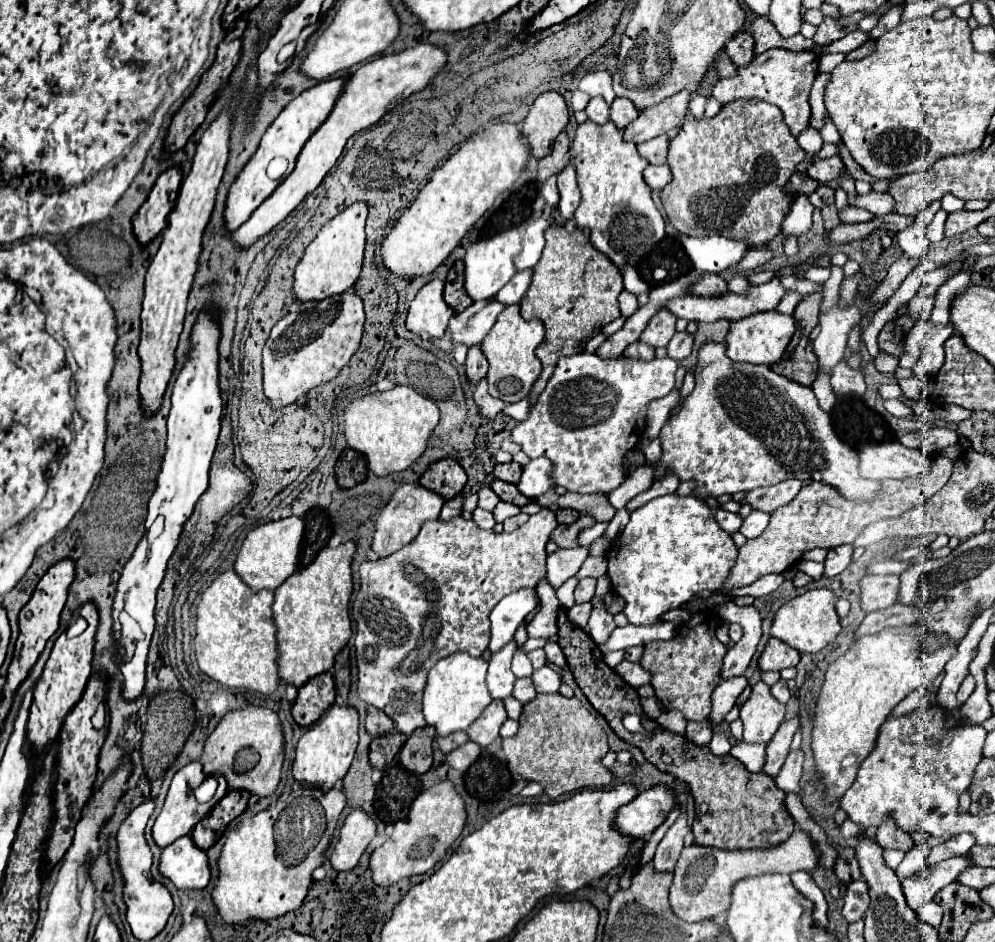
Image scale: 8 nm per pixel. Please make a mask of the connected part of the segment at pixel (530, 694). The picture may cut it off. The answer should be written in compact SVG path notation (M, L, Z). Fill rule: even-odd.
M523 677L523 679L517 679L515 683L515 691L513 691L513 697L519 699L521 703L529 703L537 697L537 691L533 689L533 681L531 677Z

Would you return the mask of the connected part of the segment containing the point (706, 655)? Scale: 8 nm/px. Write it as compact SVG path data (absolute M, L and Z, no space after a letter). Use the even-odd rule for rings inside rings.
M697 613L679 629L677 637L671 641L653 641L645 645L641 665L653 675L651 685L655 687L657 699L661 701L663 709L677 709L685 715L687 721L703 723L711 713L711 693L721 681L721 661L727 653L725 645L715 637L717 627L717 613Z

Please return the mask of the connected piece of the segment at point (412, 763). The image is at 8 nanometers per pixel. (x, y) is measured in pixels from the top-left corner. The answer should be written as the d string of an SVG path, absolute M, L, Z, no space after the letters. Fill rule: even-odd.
M431 725L413 731L413 735L407 739L407 743L403 745L399 759L401 763L415 773L425 773L431 769L433 765L433 737L435 737L435 729Z

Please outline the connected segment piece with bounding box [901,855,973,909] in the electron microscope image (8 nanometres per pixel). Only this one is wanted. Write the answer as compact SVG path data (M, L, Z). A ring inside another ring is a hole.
M961 855L961 857L951 857L937 865L931 865L923 877L905 879L901 885L907 897L907 905L911 909L919 909L923 903L931 901L939 889L953 883L957 875L961 875L965 869L971 869L971 867L973 863L969 861L969 855Z

